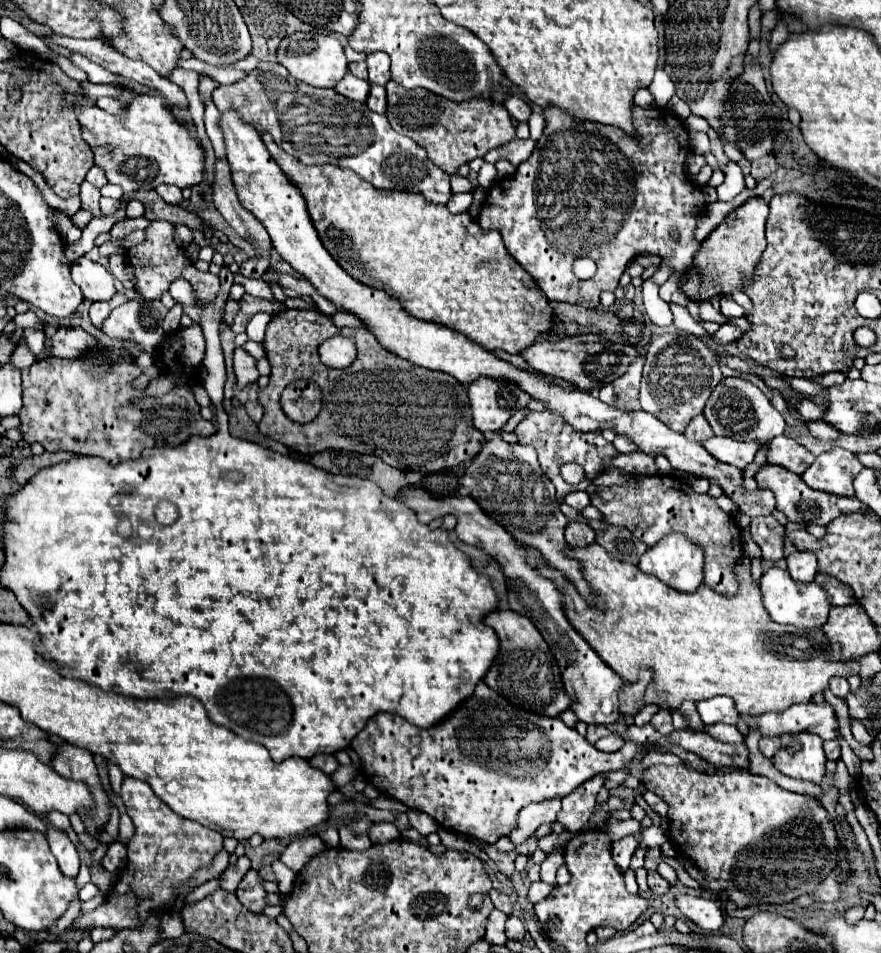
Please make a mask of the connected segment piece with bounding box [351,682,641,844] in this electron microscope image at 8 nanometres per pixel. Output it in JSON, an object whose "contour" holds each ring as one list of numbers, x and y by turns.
{"contour":[[479,682,469,698,465,698,445,720,433,724,431,728,413,726,397,714,375,714,373,720,369,720,367,726,351,740,351,748,361,760,363,774,381,794,399,800,407,808,429,814,447,830,495,844,501,836,507,836,513,828,517,828,517,814,523,806,555,796,563,798,595,774,627,768,641,744,625,742,625,746,617,752,601,752,561,718,539,716,517,708,485,682]]}

